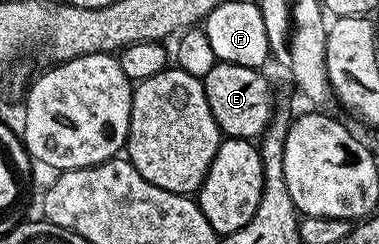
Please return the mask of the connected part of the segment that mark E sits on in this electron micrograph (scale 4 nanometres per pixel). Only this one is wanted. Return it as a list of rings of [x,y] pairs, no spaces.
[[[217,62],[208,70],[206,76],[201,77],[212,118],[216,118],[223,137],[253,141],[265,132],[266,125],[275,114],[276,105],[274,88],[264,73],[265,71],[257,68]]]

